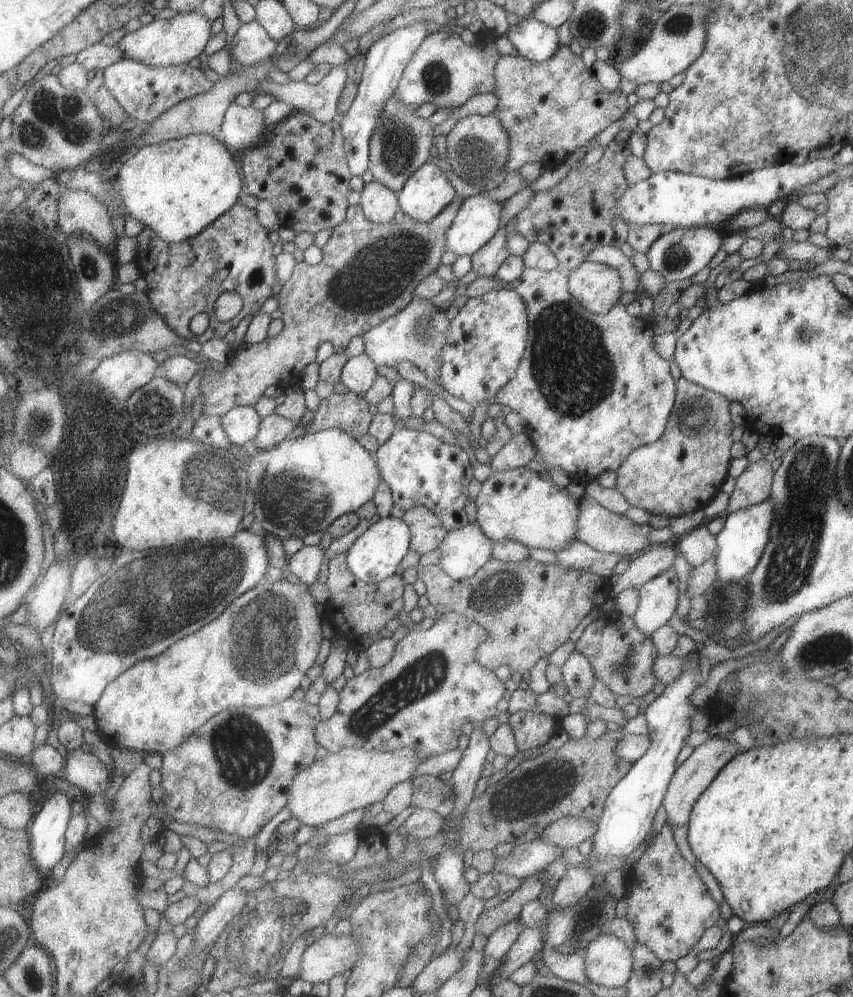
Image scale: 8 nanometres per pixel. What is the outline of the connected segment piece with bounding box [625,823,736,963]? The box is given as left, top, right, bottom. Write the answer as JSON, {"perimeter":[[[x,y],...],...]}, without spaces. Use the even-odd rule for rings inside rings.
{"perimeter":[[[668,824],[660,828],[654,842],[638,860],[636,868],[632,868],[629,875],[626,875],[626,882],[628,901],[625,919],[634,926],[637,943],[648,946],[660,961],[676,963],[687,956],[704,932],[712,926],[722,929],[722,940],[716,948],[699,952],[698,960],[716,962],[731,950],[736,936],[728,929],[716,900],[712,898],[699,874],[681,856],[673,838],[673,830],[668,828]]]}

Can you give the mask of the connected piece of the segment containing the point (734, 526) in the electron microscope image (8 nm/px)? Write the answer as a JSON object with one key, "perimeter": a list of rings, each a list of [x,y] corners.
{"perimeter":[[[766,498],[764,502],[744,508],[727,515],[724,529],[715,538],[717,539],[716,551],[716,580],[717,584],[730,584],[730,582],[743,582],[758,565],[762,552],[768,542],[768,530],[774,522],[772,500]]]}

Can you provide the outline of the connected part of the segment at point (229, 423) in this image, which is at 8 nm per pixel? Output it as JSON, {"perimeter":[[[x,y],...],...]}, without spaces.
{"perimeter":[[[242,406],[228,412],[222,417],[222,422],[230,438],[237,445],[244,446],[244,444],[256,442],[256,438],[260,436],[264,419],[258,414],[256,408]]]}

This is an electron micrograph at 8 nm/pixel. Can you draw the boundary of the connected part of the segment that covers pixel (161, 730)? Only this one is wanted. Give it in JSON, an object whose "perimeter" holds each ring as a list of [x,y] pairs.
{"perimeter":[[[263,581],[257,588],[238,598],[227,613],[200,630],[200,634],[184,638],[184,642],[178,642],[166,654],[134,666],[113,681],[98,702],[94,714],[98,716],[101,736],[114,746],[164,754],[188,742],[196,730],[227,709],[272,707],[292,698],[292,694],[300,690],[310,668],[319,662],[326,638],[326,617],[325,613],[318,612],[320,603],[310,594],[310,586],[288,581]]]}

